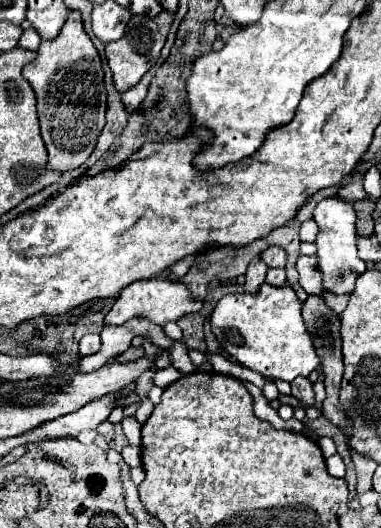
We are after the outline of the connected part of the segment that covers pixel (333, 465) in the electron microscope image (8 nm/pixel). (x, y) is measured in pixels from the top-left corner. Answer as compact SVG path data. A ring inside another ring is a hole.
M335 453L333 457L327 459L327 469L329 469L329 475L345 477L345 463L343 463L343 459L341 459L339 453Z

